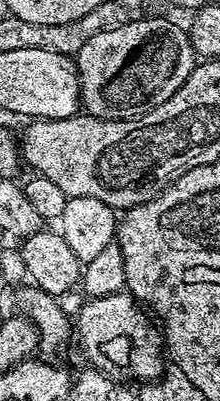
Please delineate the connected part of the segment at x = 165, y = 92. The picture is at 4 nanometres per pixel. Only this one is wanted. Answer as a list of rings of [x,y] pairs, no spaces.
[[[164,16],[149,20],[137,20],[137,24],[125,24],[105,32],[97,32],[77,55],[79,68],[79,97],[86,113],[94,118],[138,118],[139,115],[165,104],[197,65],[197,55],[191,46],[191,36],[186,29],[174,26]]]

